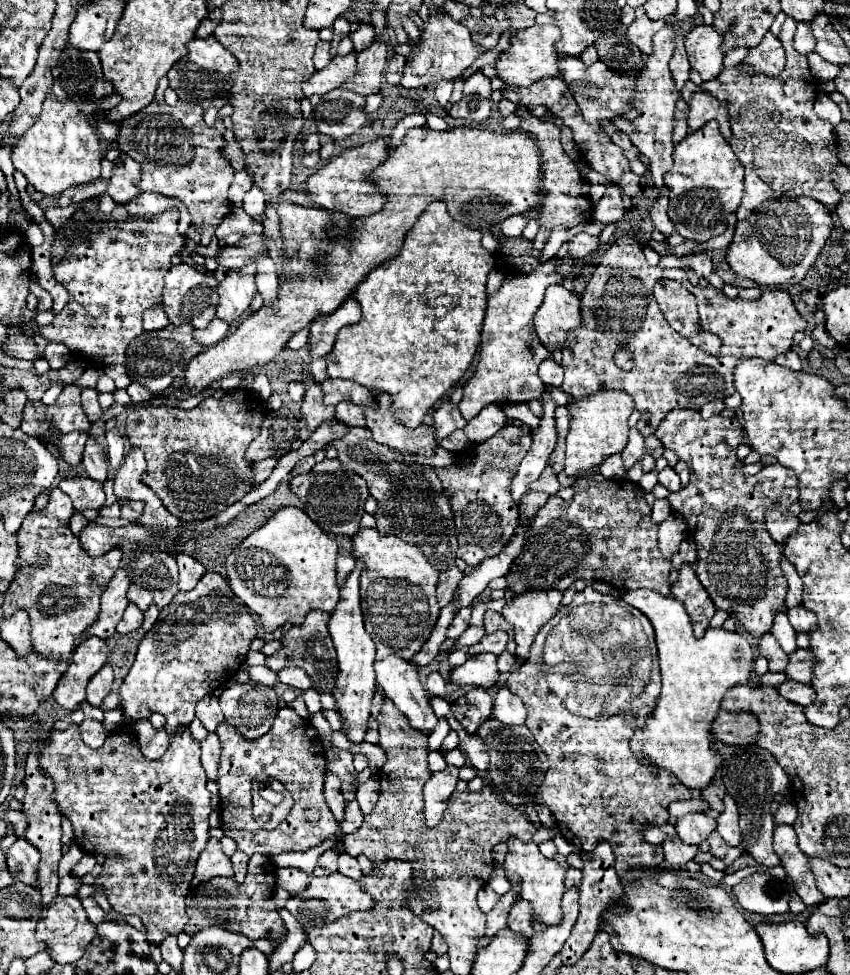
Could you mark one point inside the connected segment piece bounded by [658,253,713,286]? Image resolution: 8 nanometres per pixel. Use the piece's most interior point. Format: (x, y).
(702, 264)

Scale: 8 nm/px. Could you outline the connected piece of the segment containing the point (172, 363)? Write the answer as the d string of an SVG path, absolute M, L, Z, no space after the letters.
M169 324L163 330L143 332L127 348L125 366L127 366L129 378L133 382L145 386L151 392L167 390L171 382L175 382L177 378L181 378L185 374L185 366L191 362L191 358L195 358L197 354L201 354L205 350L205 346L199 344L193 338L193 330L195 330L193 326L173 326L173 324Z

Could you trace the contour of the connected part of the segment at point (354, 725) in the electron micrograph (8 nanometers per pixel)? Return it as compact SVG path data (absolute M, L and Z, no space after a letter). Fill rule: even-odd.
M357 562L355 570L347 576L341 598L335 606L335 612L329 616L329 634L333 638L335 650L337 650L337 662L339 662L339 678L337 678L337 690L333 692L337 700L337 710L343 718L343 730L353 742L363 742L367 720L369 720L369 708L371 698L375 694L375 642L365 632L363 624L363 612L361 612L361 596L359 596L359 578L363 572L363 562Z

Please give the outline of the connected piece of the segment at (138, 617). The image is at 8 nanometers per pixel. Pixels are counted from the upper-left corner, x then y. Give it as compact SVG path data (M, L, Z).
M129 604L123 618L121 618L121 622L117 624L117 632L129 634L129 632L137 630L141 624L143 624L143 612L135 604Z

